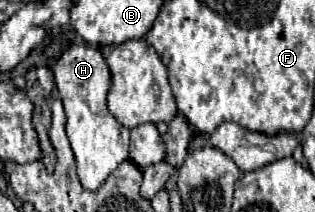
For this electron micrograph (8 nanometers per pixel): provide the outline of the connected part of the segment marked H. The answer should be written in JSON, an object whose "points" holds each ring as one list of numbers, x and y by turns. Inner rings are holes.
{"points":[[70,42,54,64,54,78,58,94,64,102,68,118,66,134,76,156,80,182,88,190,98,190,108,178,108,174,128,158,130,144,130,130,124,128,108,112,108,90,110,90,108,64,98,48]]}

